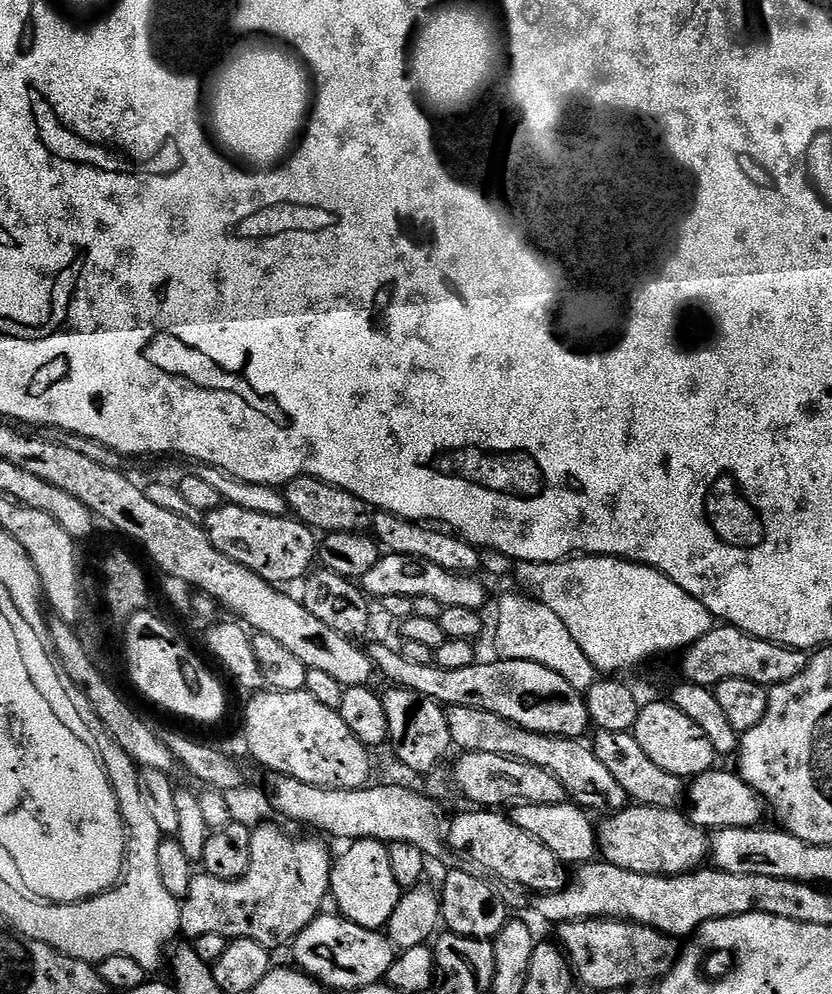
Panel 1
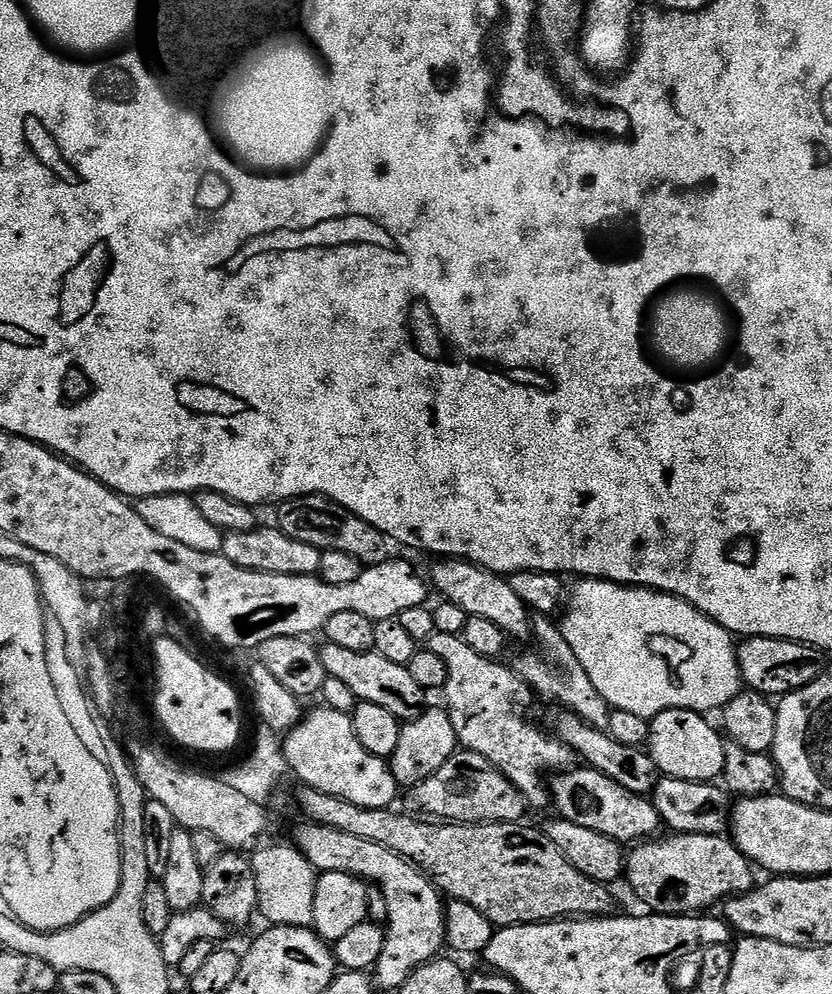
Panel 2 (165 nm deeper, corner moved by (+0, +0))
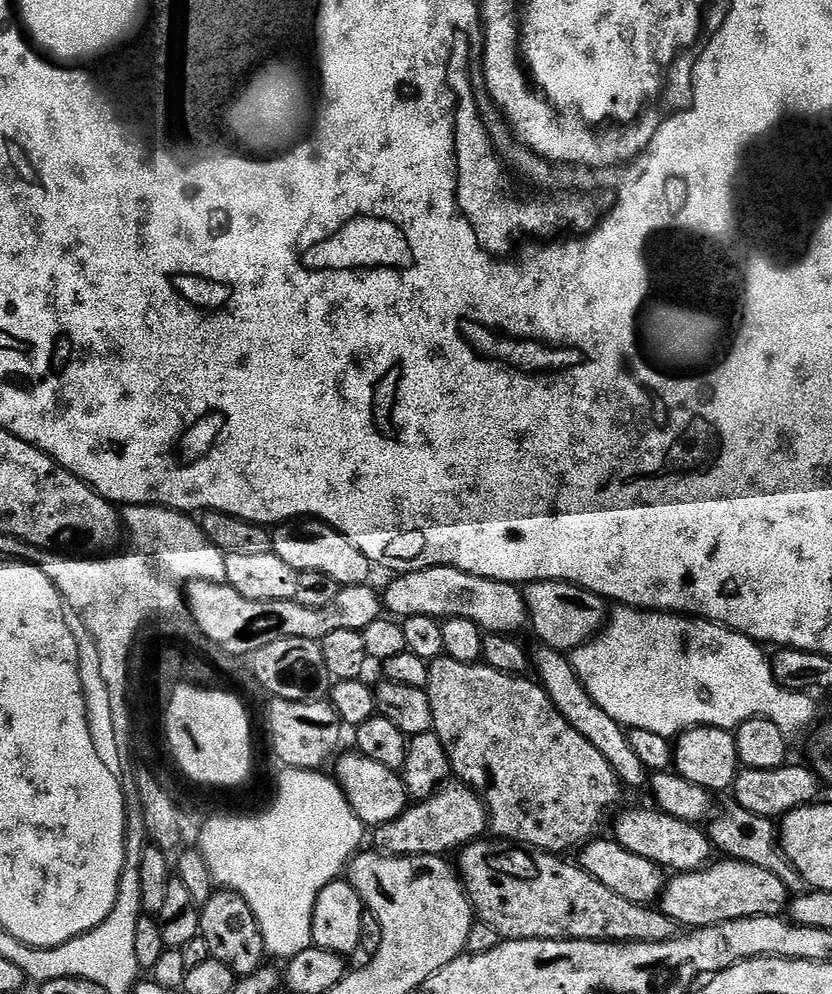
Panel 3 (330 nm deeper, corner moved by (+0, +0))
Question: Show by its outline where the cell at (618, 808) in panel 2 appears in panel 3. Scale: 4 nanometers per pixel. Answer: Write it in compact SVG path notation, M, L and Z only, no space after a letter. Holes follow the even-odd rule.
M628 808L616 820L614 839L630 850L630 854L638 854L638 858L646 858L662 870L673 868L671 871L676 874L697 872L713 859L712 840L703 827L687 824L678 818L670 818L665 812L649 808Z

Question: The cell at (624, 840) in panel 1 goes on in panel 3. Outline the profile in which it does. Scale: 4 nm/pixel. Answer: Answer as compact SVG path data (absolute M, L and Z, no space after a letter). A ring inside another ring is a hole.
M718 860L697 872L673 875L665 883L658 897L658 907L676 925L688 930L705 928L734 918L779 916L787 909L790 893L782 878L774 878L770 870L762 870L762 866L750 866L741 860Z

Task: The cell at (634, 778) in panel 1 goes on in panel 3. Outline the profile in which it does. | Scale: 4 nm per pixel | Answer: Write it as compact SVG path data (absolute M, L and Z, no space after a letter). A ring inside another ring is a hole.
M728 802L728 805L719 812L720 809L706 824L712 847L717 853L730 860L741 860L750 866L762 866L762 870L770 870L774 878L782 878L789 893L803 894L809 891L808 883L798 874L796 867L785 858L784 851L780 849L780 833L777 821L773 817L750 814L750 810L742 810L742 806L734 802Z

